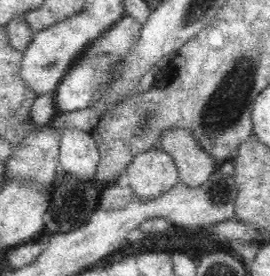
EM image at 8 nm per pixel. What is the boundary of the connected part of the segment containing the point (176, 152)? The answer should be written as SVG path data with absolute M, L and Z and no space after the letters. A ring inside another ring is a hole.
M168 130L161 138L160 149L174 159L179 180L188 187L200 187L217 171L219 165L202 148L192 131Z

